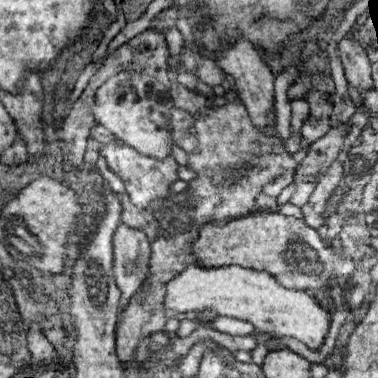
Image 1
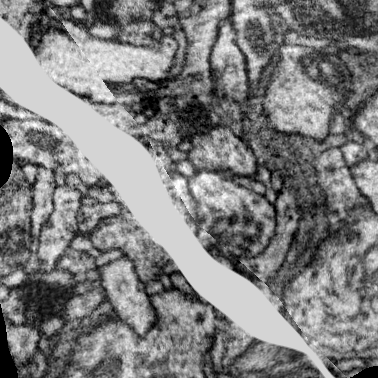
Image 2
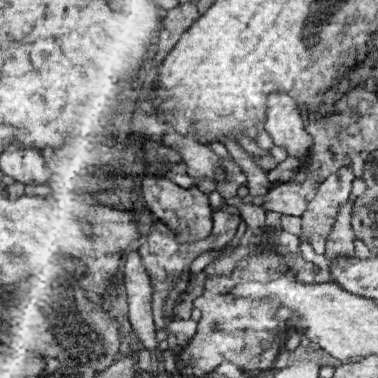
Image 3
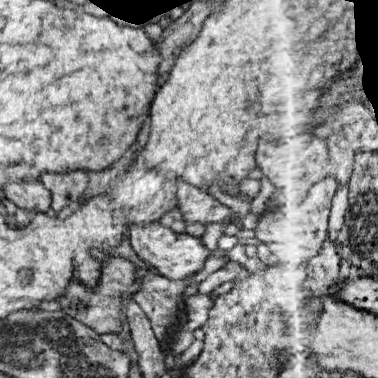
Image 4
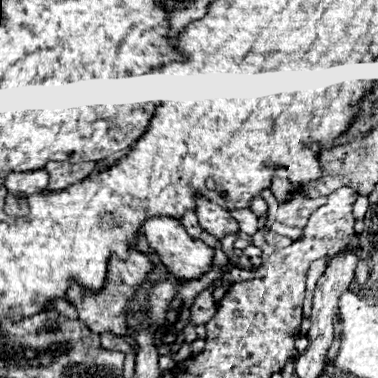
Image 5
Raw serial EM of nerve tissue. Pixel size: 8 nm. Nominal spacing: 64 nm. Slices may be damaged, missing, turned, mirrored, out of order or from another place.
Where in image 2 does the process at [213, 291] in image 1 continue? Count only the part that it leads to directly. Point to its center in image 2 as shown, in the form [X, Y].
[84, 69]

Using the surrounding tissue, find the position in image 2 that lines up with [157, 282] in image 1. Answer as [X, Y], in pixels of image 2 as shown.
[195, 59]

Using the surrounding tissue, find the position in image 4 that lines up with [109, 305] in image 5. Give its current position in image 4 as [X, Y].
[111, 312]

